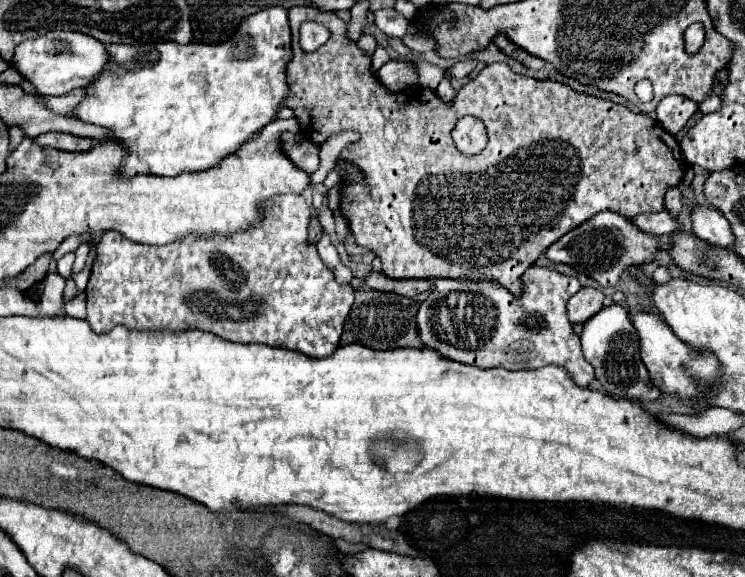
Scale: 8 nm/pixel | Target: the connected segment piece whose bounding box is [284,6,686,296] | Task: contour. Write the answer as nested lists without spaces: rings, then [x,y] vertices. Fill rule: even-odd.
[[[292,6],[288,10],[288,20],[290,20],[290,28],[292,28],[292,62],[288,64],[286,80],[288,80],[288,86],[290,86],[292,94],[286,98],[284,106],[290,106],[294,110],[296,118],[300,122],[302,134],[308,140],[312,140],[314,144],[324,144],[324,140],[328,136],[340,134],[344,130],[354,130],[354,132],[360,134],[360,140],[348,144],[342,150],[340,158],[356,164],[362,170],[362,174],[366,178],[366,186],[346,184],[344,192],[342,192],[342,206],[340,208],[342,208],[342,214],[350,222],[350,230],[354,234],[356,244],[374,250],[376,256],[382,260],[382,272],[386,276],[390,276],[390,278],[424,278],[424,280],[430,280],[430,278],[454,278],[456,280],[456,278],[460,278],[460,280],[472,280],[472,282],[494,280],[494,282],[506,286],[516,296],[520,296],[522,294],[520,276],[524,274],[524,270],[528,266],[532,266],[536,262],[536,258],[540,254],[544,254],[546,248],[552,246],[566,232],[570,232],[572,228],[580,226],[582,222],[586,222],[588,218],[592,218],[594,214],[598,214],[602,210],[614,210],[614,212],[620,212],[622,216],[628,216],[628,218],[634,218],[636,214],[658,212],[658,210],[664,208],[664,194],[666,194],[666,190],[670,186],[680,184],[680,180],[684,176],[686,164],[684,164],[678,140],[670,132],[666,132],[658,120],[654,120],[654,118],[650,118],[646,114],[636,114],[636,112],[628,110],[622,104],[614,104],[614,102],[608,102],[608,100],[602,100],[602,98],[596,98],[596,96],[574,92],[572,88],[568,88],[568,86],[564,86],[560,82],[534,80],[530,76],[516,74],[508,64],[488,64],[488,66],[484,66],[480,70],[480,74],[474,80],[470,80],[454,96],[452,102],[444,102],[444,100],[440,100],[436,96],[434,90],[420,88],[420,86],[418,86],[418,92],[414,88],[406,88],[406,90],[394,92],[394,90],[386,88],[380,82],[380,78],[376,76],[376,70],[372,68],[372,56],[366,54],[364,50],[360,50],[358,44],[348,38],[346,22],[340,20],[336,16],[336,12],[324,12],[324,10],[318,10],[314,6]],[[304,20],[320,22],[320,24],[324,24],[330,30],[330,40],[324,46],[320,46],[318,50],[314,50],[314,52],[304,52],[302,46],[300,46],[300,24]],[[466,114],[480,118],[486,124],[486,130],[488,130],[488,146],[480,154],[476,154],[472,158],[464,156],[454,146],[452,136],[450,136],[454,124],[462,116],[466,116]]]

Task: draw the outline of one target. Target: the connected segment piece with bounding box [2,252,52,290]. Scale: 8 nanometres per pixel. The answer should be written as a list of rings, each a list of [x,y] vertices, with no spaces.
[[[46,252],[46,254],[42,254],[34,264],[30,264],[30,268],[26,268],[20,276],[16,276],[16,278],[12,278],[12,280],[4,280],[2,284],[14,286],[14,288],[18,288],[18,290],[28,290],[32,284],[40,282],[40,280],[46,276],[50,260],[52,260],[52,254]]]

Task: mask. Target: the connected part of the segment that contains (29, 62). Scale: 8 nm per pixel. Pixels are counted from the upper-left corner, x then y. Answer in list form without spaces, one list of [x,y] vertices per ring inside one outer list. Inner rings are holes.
[[[52,30],[36,40],[16,46],[14,68],[46,96],[64,96],[76,88],[90,86],[110,64],[110,54],[100,40],[74,30]]]

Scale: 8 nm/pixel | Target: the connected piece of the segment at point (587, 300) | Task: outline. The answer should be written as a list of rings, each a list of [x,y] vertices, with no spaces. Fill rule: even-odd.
[[[580,288],[570,300],[568,300],[568,318],[570,322],[584,324],[590,316],[594,316],[602,308],[604,294],[596,288]]]

